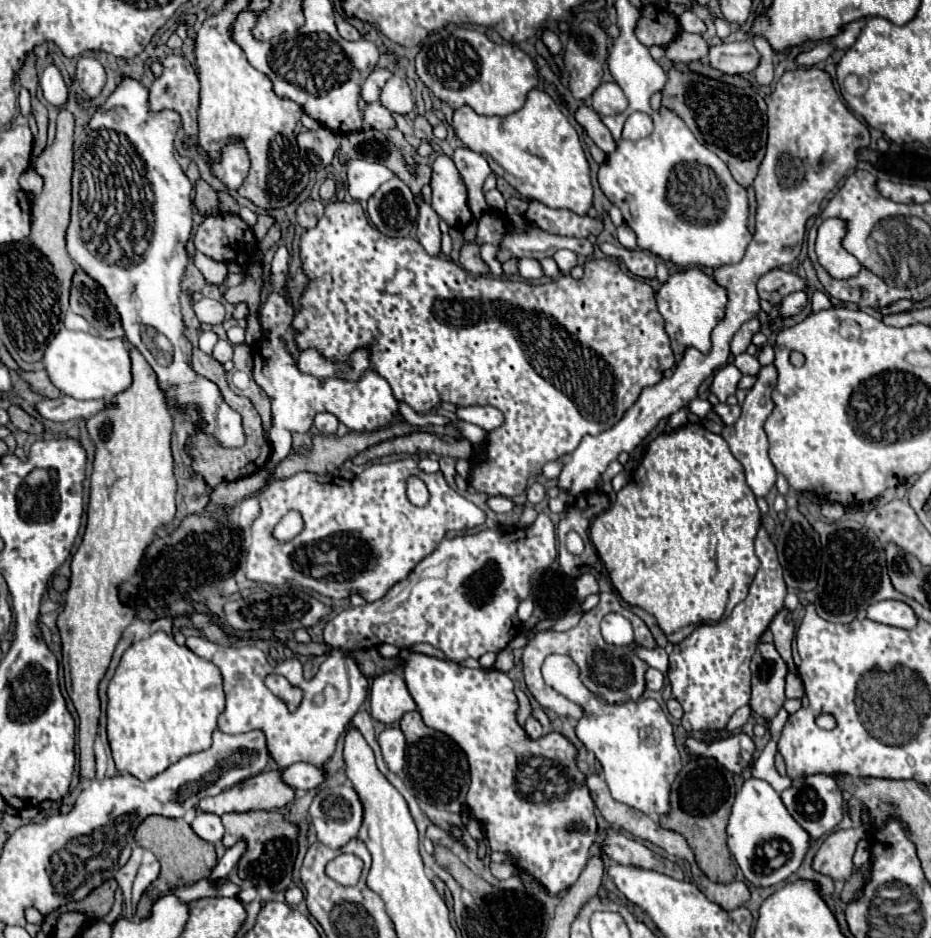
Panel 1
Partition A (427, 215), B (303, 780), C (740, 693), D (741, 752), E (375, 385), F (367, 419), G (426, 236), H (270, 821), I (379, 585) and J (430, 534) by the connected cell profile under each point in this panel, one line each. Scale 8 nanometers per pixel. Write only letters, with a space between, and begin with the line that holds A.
A G
B
C
D
E F
H
I J

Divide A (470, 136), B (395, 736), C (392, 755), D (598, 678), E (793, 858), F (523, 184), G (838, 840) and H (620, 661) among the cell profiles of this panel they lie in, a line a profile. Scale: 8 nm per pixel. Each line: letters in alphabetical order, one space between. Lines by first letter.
A F
B C
D H
E
G

